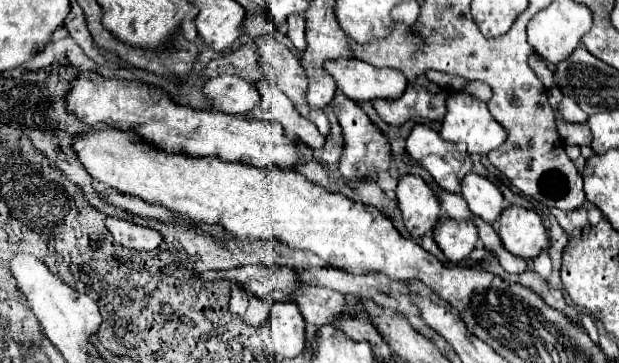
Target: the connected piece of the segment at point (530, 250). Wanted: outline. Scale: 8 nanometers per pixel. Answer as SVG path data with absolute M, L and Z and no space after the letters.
M512 206L502 212L500 220L502 246L524 260L534 260L540 252L550 248L550 236L542 224L542 218L526 208Z

